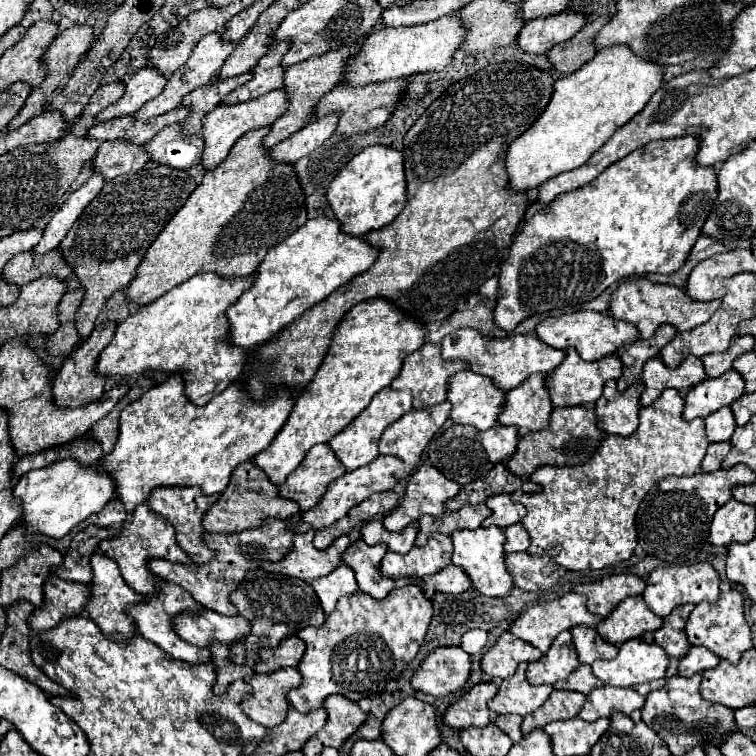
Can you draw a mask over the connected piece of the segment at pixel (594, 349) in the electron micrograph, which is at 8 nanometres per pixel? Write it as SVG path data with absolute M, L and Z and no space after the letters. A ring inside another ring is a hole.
M593 310L569 312L569 314L563 314L559 318L547 318L547 320L539 322L535 326L535 334L537 334L537 338L541 342L545 342L545 344L549 344L553 348L559 348L559 350L567 350L569 346L575 348L577 354L587 362L611 356L611 354L615 354L615 350L621 344L627 344L627 342L633 342L633 340L639 338L635 326L631 326L629 322L617 320L617 318L609 316L609 314L593 312Z

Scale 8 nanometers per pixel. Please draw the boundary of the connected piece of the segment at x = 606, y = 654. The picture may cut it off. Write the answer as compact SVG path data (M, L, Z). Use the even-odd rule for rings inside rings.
M575 626L573 630L569 630L573 636L573 644L577 648L579 654L579 662L583 664L591 664L599 658L611 660L617 654L617 646L605 642L603 638L599 638L595 628L589 626Z

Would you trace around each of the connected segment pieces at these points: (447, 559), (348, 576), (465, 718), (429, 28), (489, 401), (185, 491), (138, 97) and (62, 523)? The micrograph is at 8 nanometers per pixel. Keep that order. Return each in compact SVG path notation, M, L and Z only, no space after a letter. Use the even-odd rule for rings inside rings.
M437 532L423 548L413 546L405 556L389 550L381 560L381 572L393 580L403 576L423 578L447 564L451 564L451 538Z
M339 564L331 574L313 580L311 586L317 592L325 614L331 614L331 610L335 610L335 604L341 596L349 596L359 590L353 570L345 564Z
M479 682L467 688L443 714L443 722L451 728L467 728L467 726L487 726L489 724L489 708L487 700L495 696L497 686L493 682Z
M459 14L443 16L439 20L419 26L397 26L397 28L385 26L383 30L371 34L371 38L367 38L367 46L363 46L363 54L351 60L343 84L365 86L371 82L385 82L419 72L421 74L441 72L453 62L453 56L461 48L465 36L467 36L467 26L463 26Z
M461 370L449 376L447 400L451 402L449 418L455 424L469 424L479 430L497 424L499 406L503 406L503 390L495 388L489 378Z
M157 486L151 490L151 498L149 498L149 506L161 514L163 518L167 518L173 528L175 528L175 538L181 546L181 550L195 562L195 564L203 564L203 562L209 562L209 558L213 556L211 550L207 550L203 546L203 540L201 540L201 534L205 532L203 526L201 526L201 518L207 510L207 506L211 506L211 502L217 502L219 496L209 496L209 494L203 494L199 486Z
M141 68L133 74L127 74L123 78L123 84L125 84L123 98L119 98L119 102L107 106L107 110L103 110L103 114L99 114L99 122L111 120L117 116L125 116L125 114L133 114L145 102L153 100L155 96L159 96L163 92L167 78L155 68Z
M65 458L45 468L29 470L15 484L13 494L23 500L23 522L29 534L39 532L51 538L63 538L87 516L103 510L115 494L115 480L109 472L99 472L97 466L81 466L75 458Z

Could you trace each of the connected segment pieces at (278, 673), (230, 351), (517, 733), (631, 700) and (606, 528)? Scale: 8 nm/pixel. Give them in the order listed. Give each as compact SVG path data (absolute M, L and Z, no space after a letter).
M279 668L271 674L253 674L249 684L253 692L243 698L243 712L257 724L273 728L287 716L287 690L299 686L301 678L295 668Z
M217 272L195 274L179 288L169 290L123 320L111 344L101 352L97 372L117 382L145 370L183 372L187 398L199 406L207 404L215 392L223 392L245 370L249 352L229 342L229 320L225 312L235 298L253 286L253 280L255 272L245 278L223 278Z
M517 714L497 716L497 718L495 718L495 724L497 724L513 742L519 742L519 740L523 738L523 734L521 734L521 716L517 716Z
M599 686L587 694L587 702L579 710L579 718L595 722L599 718L609 718L613 712L631 714L633 710L643 708L645 698L639 696L633 688L617 686Z
M673 388L663 390L653 404L639 410L639 428L631 436L621 438L617 434L607 434L601 440L595 454L579 466L539 466L535 474L529 476L529 480L539 484L541 492L533 492L533 494L515 492L511 496L513 500L521 502L527 508L527 516L521 520L521 524L527 528L531 538L529 552L547 554L567 570L605 568L629 560L637 546L635 514L647 490L651 490L665 476L697 474L703 454L707 450L709 442L705 436L703 420L695 418L691 422L685 422L681 418L683 406L685 400L679 396L677 390Z

